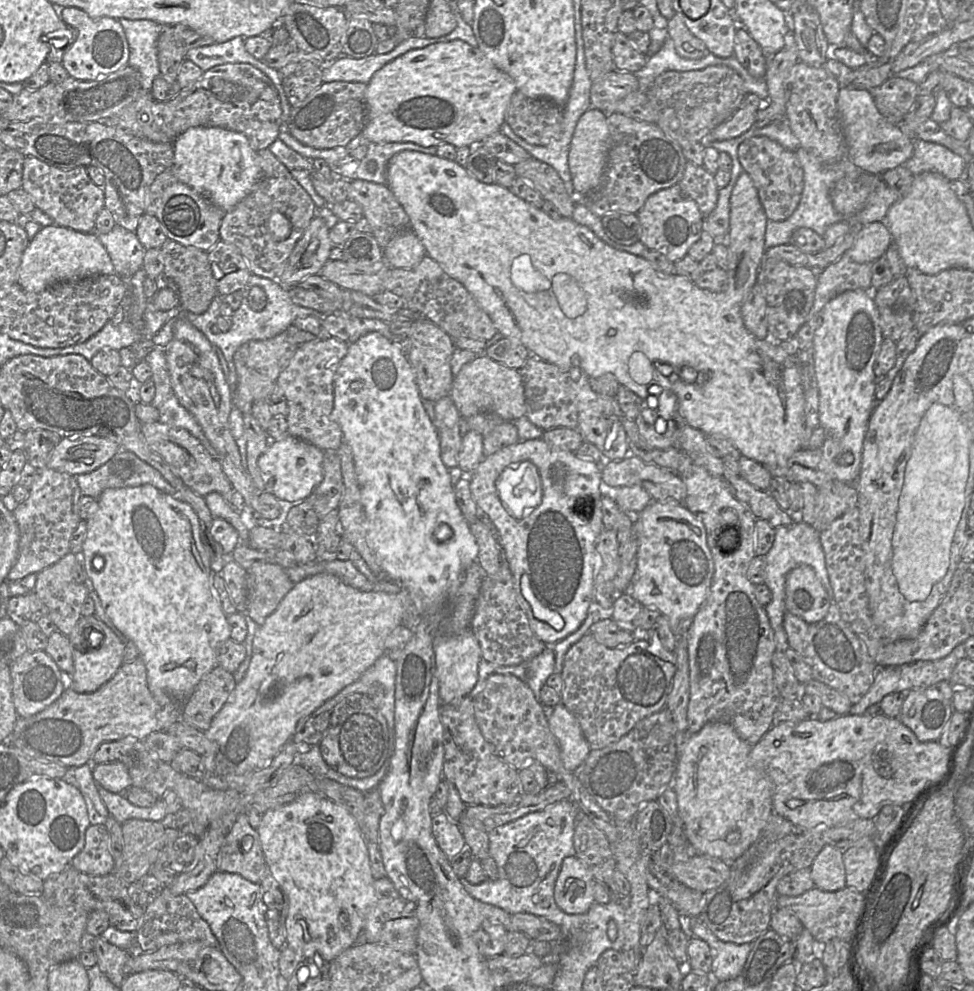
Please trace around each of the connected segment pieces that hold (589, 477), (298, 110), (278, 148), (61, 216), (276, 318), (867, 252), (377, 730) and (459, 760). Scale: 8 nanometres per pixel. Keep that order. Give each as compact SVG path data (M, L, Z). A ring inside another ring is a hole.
M542 438L527 441L519 440L517 443L513 445L507 446L488 457L484 457L477 466L477 468L471 473L470 490L473 499L476 502L479 510L481 510L484 514L486 514L486 516L489 517L489 519L496 528L498 540L504 550L510 571L513 576L516 600L522 611L526 614L530 627L533 630L534 634L547 647L553 648L553 646L557 642L563 640L570 634L574 633L584 622L585 618L587 617L587 614L589 613L589 608L591 607L591 604L594 600L594 582L597 570L599 569L599 554L596 550L596 543L600 533L604 529L602 522L602 493L600 491L600 483L602 482L603 480L601 472L599 470L599 464L595 463L592 459L581 459L577 457L576 454L573 452L560 450L556 447L550 446ZM523 462L530 462L537 469L537 472L541 480L542 497L540 503L532 510L532 512L528 516L522 519L517 519L512 515L510 507L507 505L507 503L510 503L508 499L510 497L510 490L513 484L517 483L519 479L522 479L525 473L531 473L531 470L529 468L520 471L519 465ZM581 505L587 505L591 508L593 513L591 520L586 520L585 516L583 517L581 512Z
M360 82L322 83L298 106L293 107L288 121L290 134L302 144L316 149L347 145L365 126L366 88L367 84Z
M277 138L268 150L288 169L293 178L308 193L317 209L325 206L326 201L316 192L312 183L314 165L309 160L288 147Z
M26 156L23 163L21 187L30 195L36 207L53 219L54 224L83 233L94 232L97 215L105 207L104 190L89 177L87 166L79 166L72 170L64 171L36 157Z
M252 274L247 285L242 289L242 291L243 299L241 305L236 311L233 312L231 317L232 326L226 332L212 331L212 327L215 326L217 317L220 315L219 308L223 302L223 296L216 296L212 300L209 308L202 314L194 314L189 311L181 311L180 309L180 312L186 316L191 324L199 331L201 331L213 346L218 347L223 352L229 368L228 384L232 393L237 383L236 369L234 365L234 354L238 348L249 341L267 340L273 338L278 334L286 331L286 329L293 325L293 322L298 318L304 318L307 316L320 317L320 314L316 310L294 304L289 296L288 289L284 288L277 280ZM254 286L262 288L266 294L266 305L261 311L254 311L248 303L250 290Z
M884 222L861 226L852 247L846 252L856 263L873 263L886 254L892 236Z
M366 695L346 696L330 712L330 723L319 743L325 763L338 773L353 779L374 775L383 765L389 742L387 722L374 702Z
M472 696L440 704L439 711L443 726L443 779L455 786L466 805L496 807L511 803L522 792L518 771L497 756L482 736L475 720Z

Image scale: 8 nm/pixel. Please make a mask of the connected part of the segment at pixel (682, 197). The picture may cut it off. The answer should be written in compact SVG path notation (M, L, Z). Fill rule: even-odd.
M679 184L650 195L636 215L640 222L640 241L648 249L661 252L673 263L686 256L690 247L699 240L705 220L697 203L684 194Z

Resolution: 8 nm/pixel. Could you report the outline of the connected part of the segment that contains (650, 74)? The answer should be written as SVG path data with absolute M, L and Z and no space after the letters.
M668 36L661 49L654 55L648 56L645 66L635 72L640 88L637 91L647 92L654 80L666 71L686 72L702 70L708 66L718 65L722 58L709 53L701 59L686 59L678 55L672 39Z

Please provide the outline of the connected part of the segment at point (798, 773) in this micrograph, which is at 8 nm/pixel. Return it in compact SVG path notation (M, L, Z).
M879 712L874 715L839 715L828 721L820 721L817 717L808 717L797 723L779 723L752 745L749 758L752 764L763 771L774 784L773 811L777 815L789 820L797 826L807 829L818 829L820 827L838 827L857 819L874 819L880 810L889 804L904 805L909 807L917 798L932 787L945 782L951 773L950 748L942 746L938 741L920 742L915 734L906 727L898 718L890 718Z

